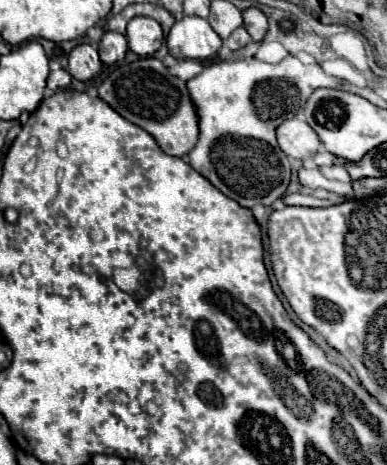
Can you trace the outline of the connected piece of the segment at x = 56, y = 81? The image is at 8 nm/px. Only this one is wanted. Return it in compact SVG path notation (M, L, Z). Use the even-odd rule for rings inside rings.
M62 68L56 70L56 72L50 72L50 76L48 76L48 88L54 90L54 92L62 90L62 88L68 88L70 82L72 82L72 76Z

